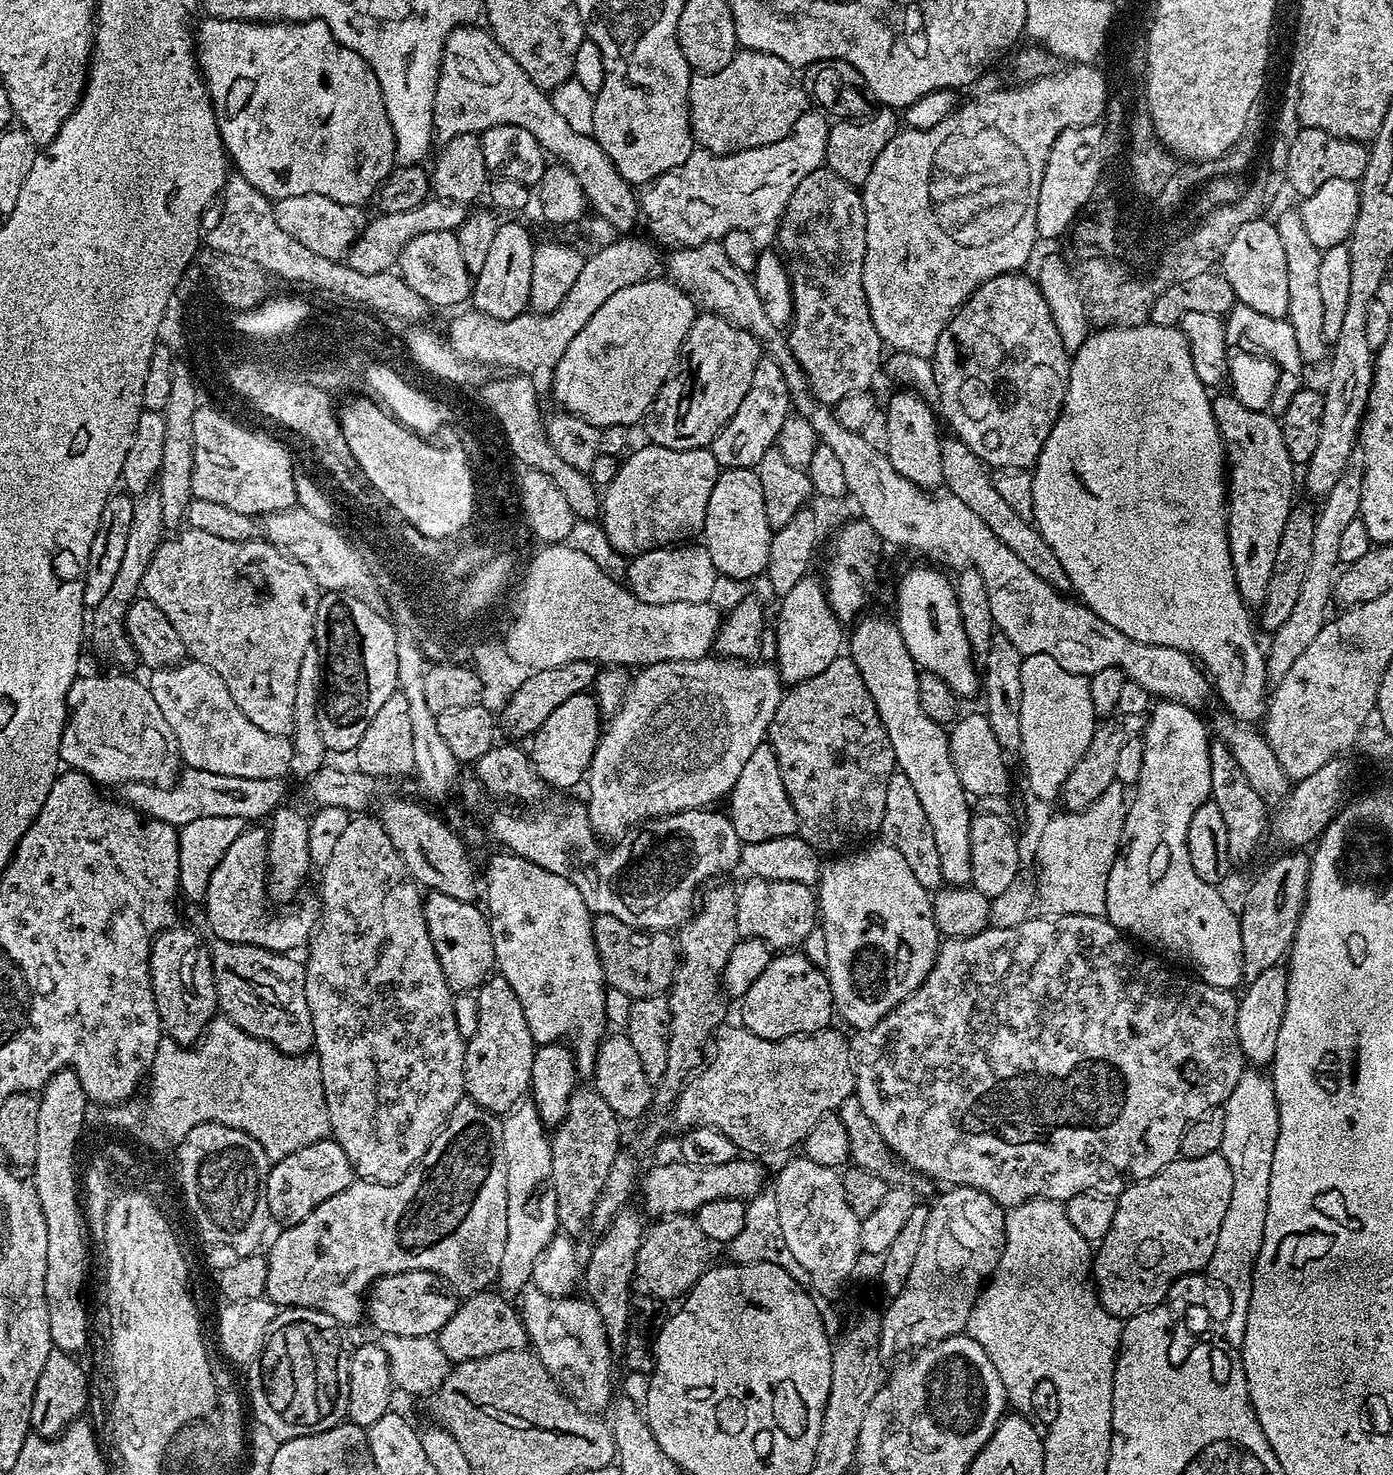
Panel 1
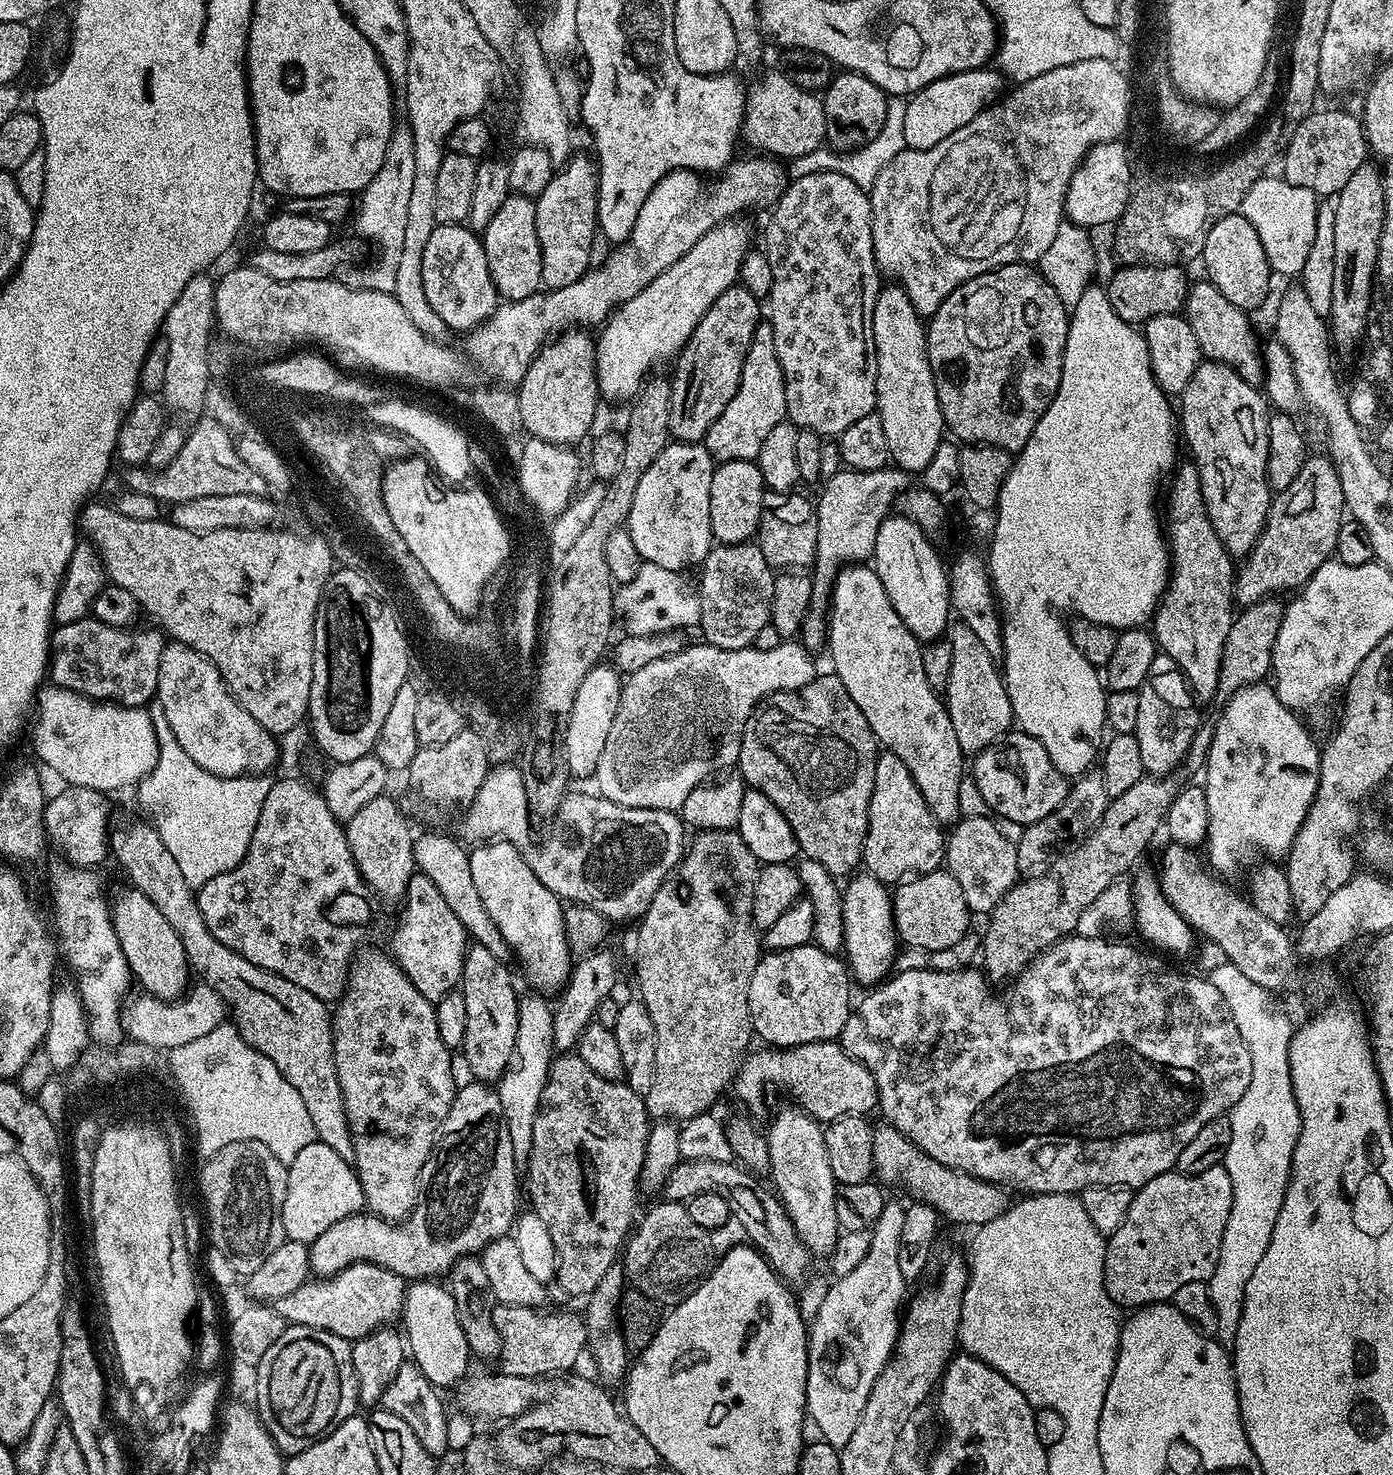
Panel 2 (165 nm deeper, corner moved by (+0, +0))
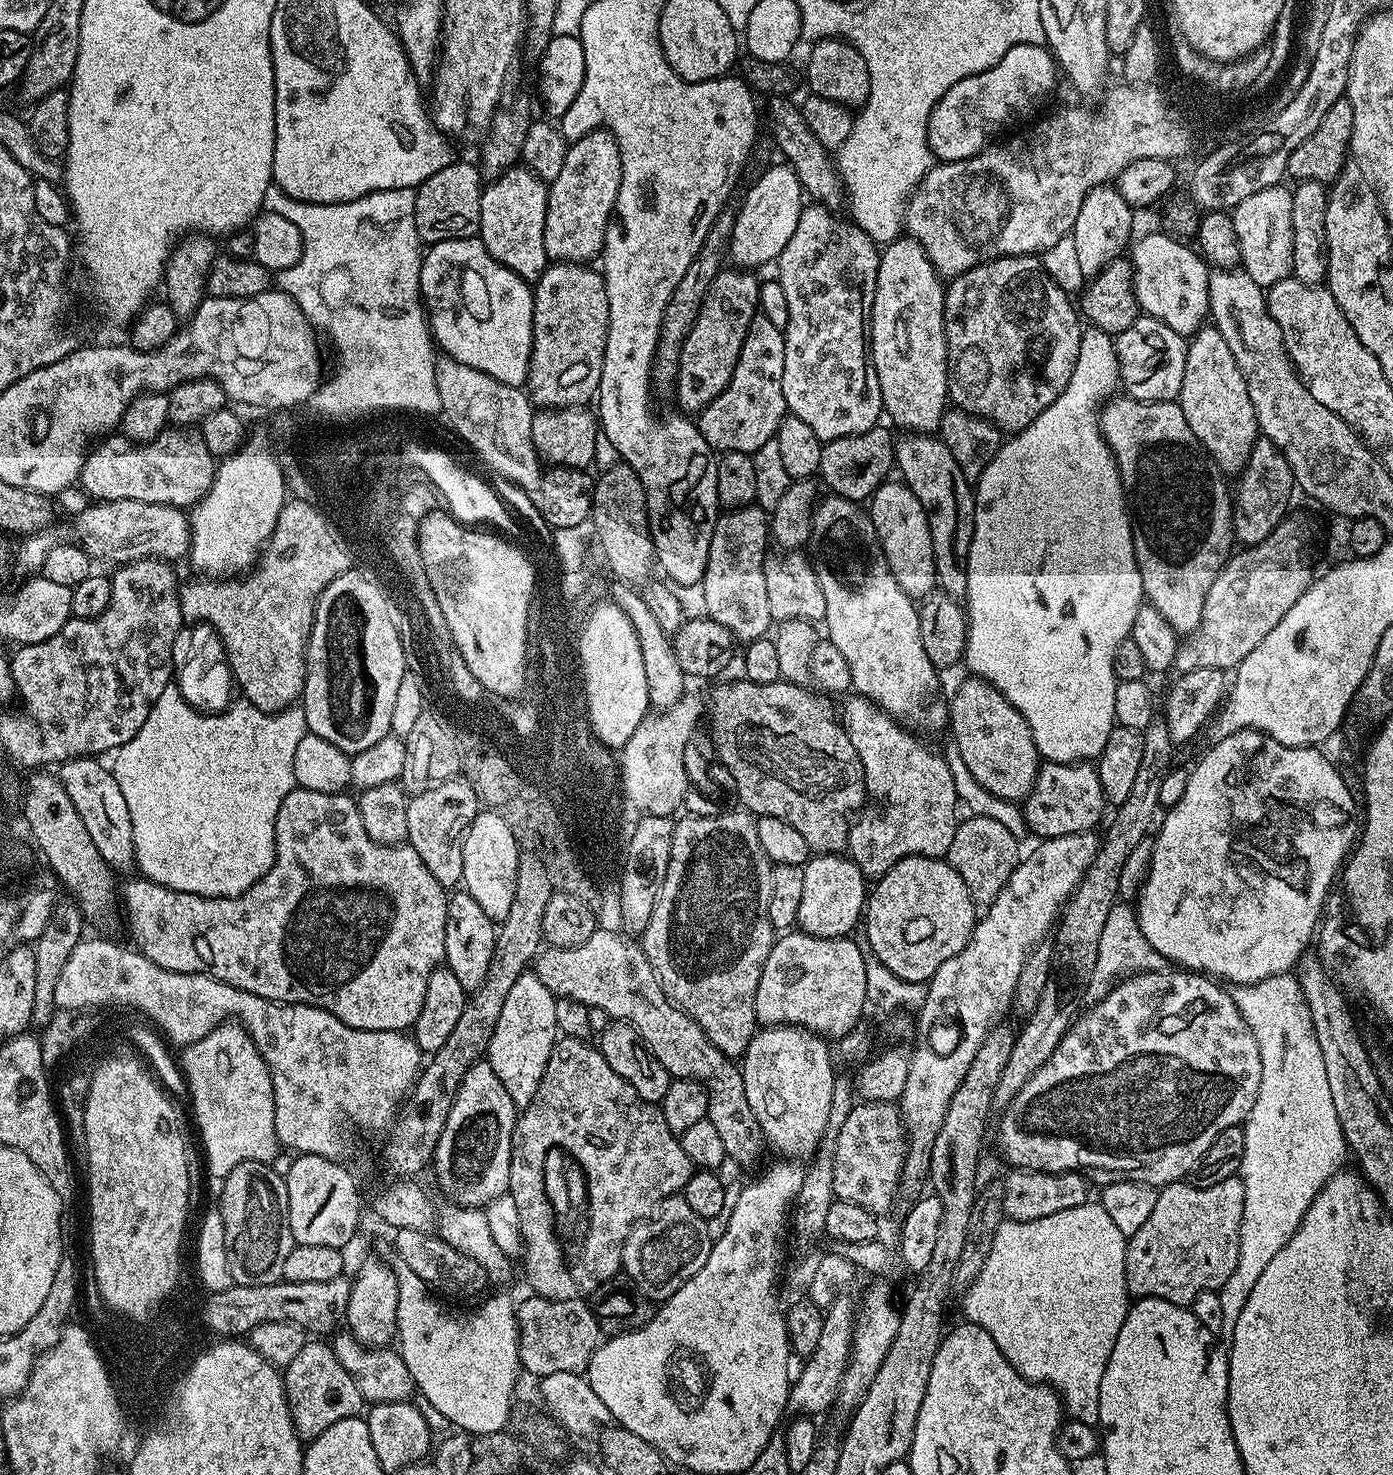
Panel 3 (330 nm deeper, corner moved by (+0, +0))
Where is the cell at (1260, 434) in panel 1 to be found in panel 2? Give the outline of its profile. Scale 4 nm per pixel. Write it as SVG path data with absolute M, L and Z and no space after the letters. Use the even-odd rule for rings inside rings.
M1205 359L1194 372L1194 378L1179 397L1178 424L1182 436L1188 439L1191 459L1200 475L1204 505L1216 533L1226 546L1229 556L1247 558L1255 548L1272 508L1274 488L1268 476L1268 418L1270 404L1259 387L1241 378L1230 365Z

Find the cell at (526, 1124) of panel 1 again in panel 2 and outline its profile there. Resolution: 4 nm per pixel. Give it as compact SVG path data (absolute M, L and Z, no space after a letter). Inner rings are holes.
M526 994L520 996L518 1006L518 1034L516 1048L512 1051L512 1061L508 1069L498 1081L500 1113L504 1115L506 1130L510 1130L510 1146L514 1146L517 1165L527 1165L530 1146L534 1142L534 1118L538 1114L538 1106L542 1098L542 1090L548 1081L548 1067L554 1059L552 1035L553 1005L548 1005L543 995Z

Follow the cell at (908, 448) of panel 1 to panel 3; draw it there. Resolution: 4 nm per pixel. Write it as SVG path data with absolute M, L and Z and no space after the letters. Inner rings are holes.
M907 234L901 235L900 239L893 240L881 251L880 265L878 266L878 278L876 279L876 289L874 290L874 306L872 307L872 339L870 341L870 355L872 365L878 370L878 386L882 394L884 412L897 424L912 434L932 434L940 427L940 420L944 417L946 409L949 407L948 398L948 343L946 342L946 326L944 325L944 293L946 291L945 281L939 272L932 265L926 250L915 238Z

